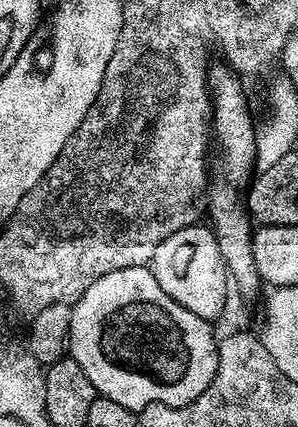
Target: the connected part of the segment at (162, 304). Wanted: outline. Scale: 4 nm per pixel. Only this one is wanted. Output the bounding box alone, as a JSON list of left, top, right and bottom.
[68,265,218,411]

